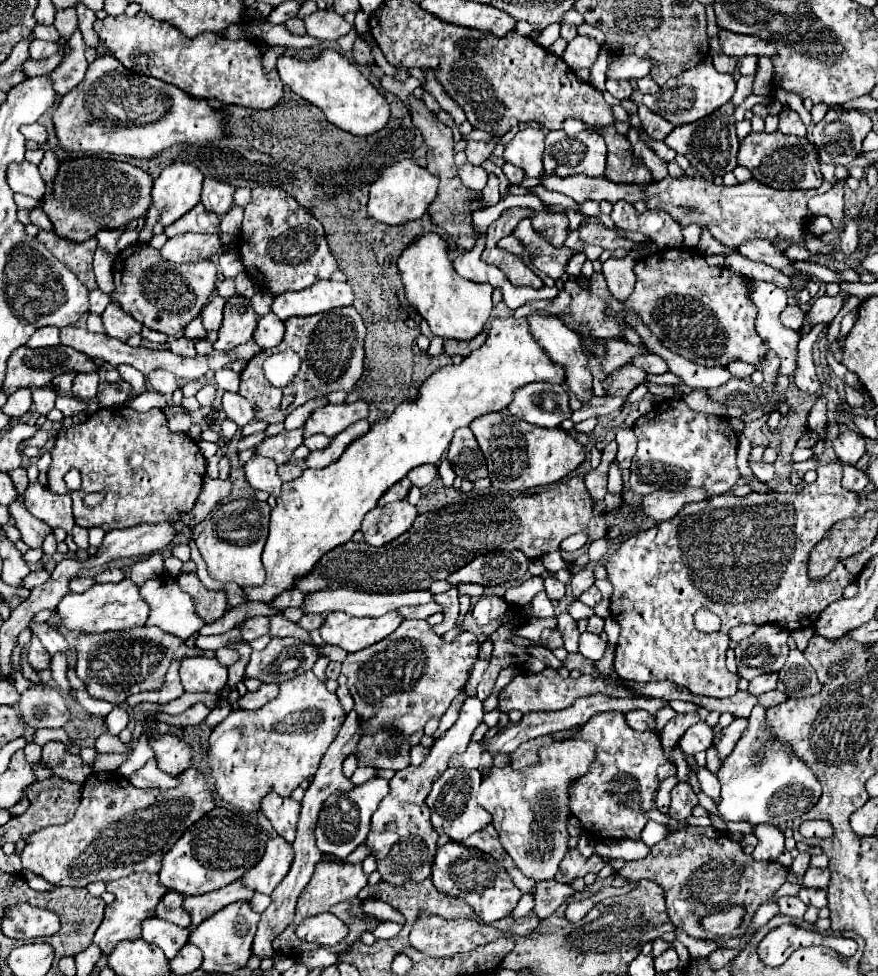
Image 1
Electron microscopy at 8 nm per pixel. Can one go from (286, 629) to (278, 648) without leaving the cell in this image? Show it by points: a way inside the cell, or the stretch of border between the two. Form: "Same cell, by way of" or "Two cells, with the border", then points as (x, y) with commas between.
Two cells, with the border (273, 637), (293, 637), (294, 639), (299, 639), (300, 641), (304, 641), (304, 643), (313, 646)

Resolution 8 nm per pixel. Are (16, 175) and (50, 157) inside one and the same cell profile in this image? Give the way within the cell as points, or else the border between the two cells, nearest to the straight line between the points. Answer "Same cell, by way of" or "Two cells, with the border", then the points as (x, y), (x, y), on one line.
Two cells, with the border (37, 164), (40, 175), (45, 179), (45, 184), (47, 185), (47, 189), (45, 195), (43, 196), (43, 199)

